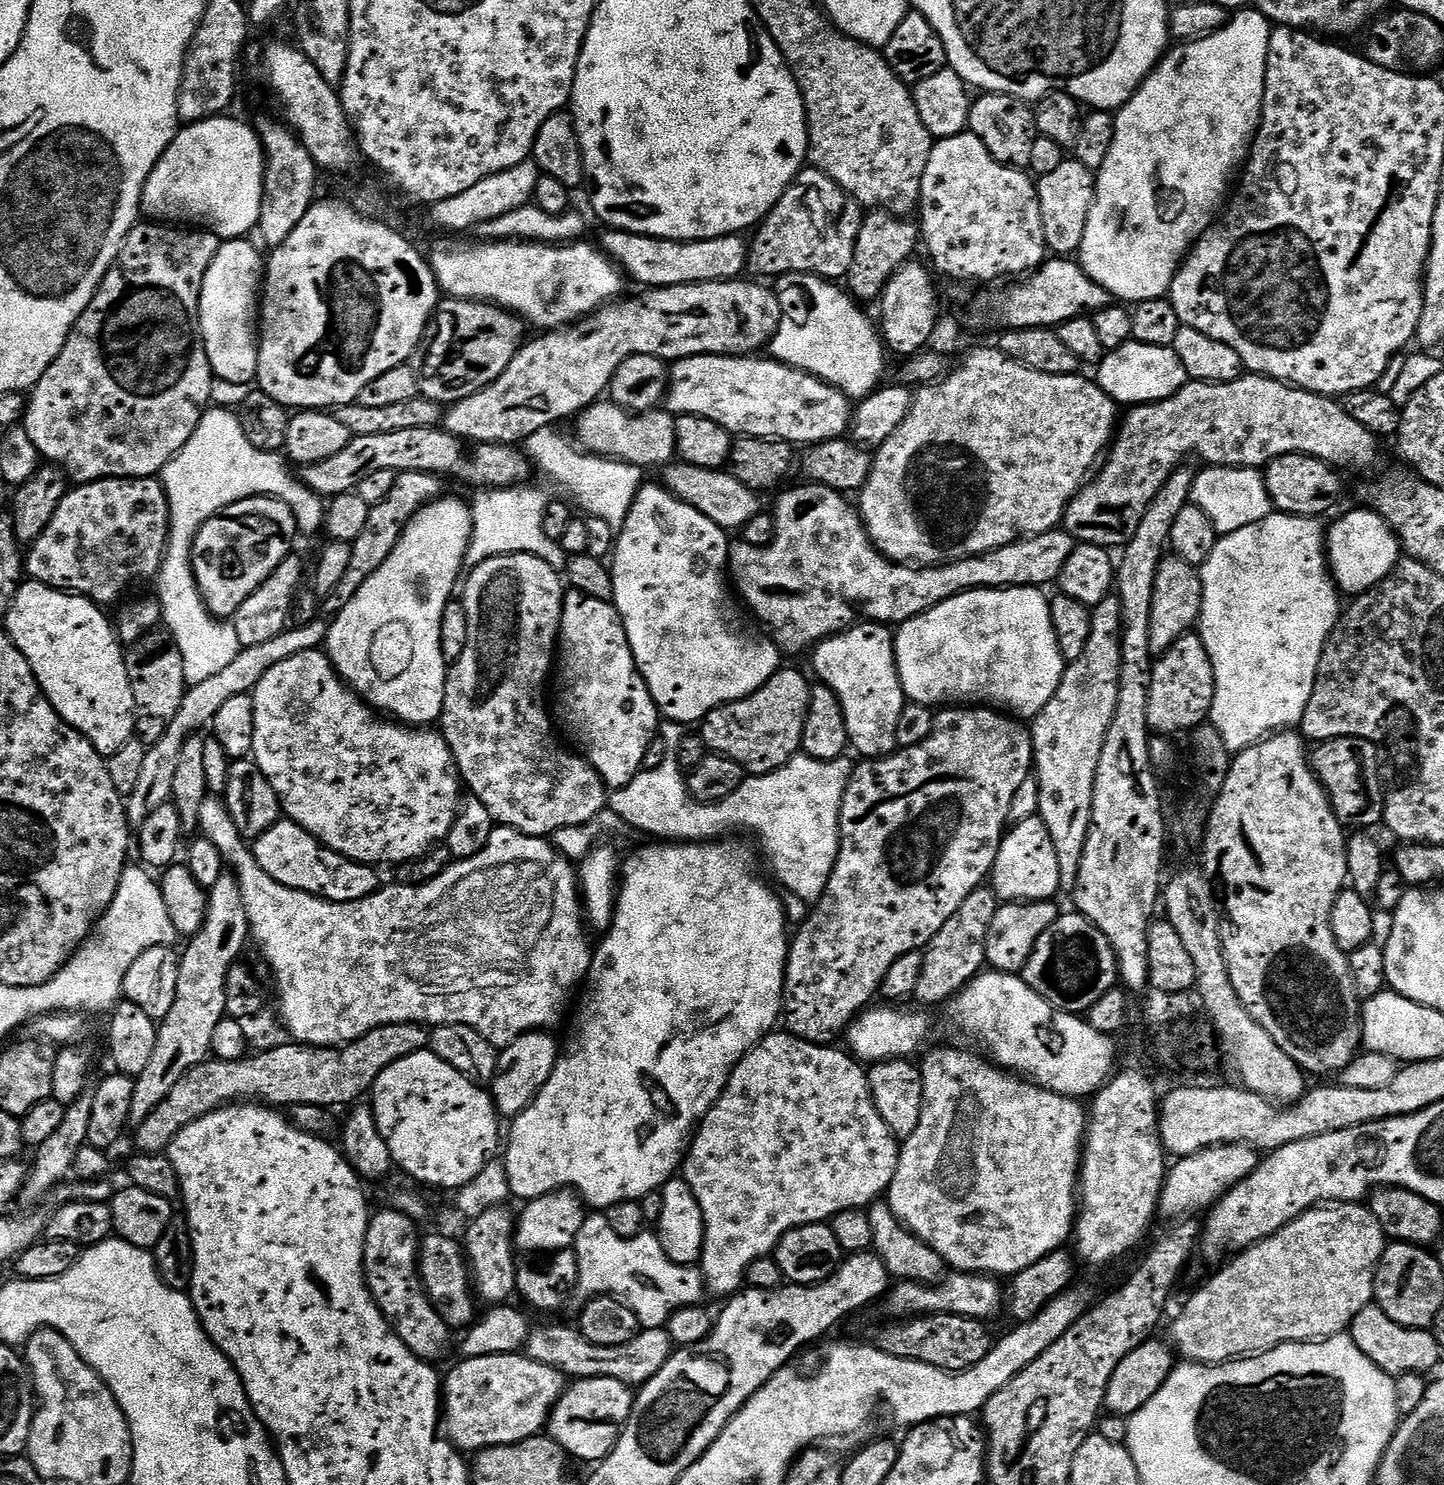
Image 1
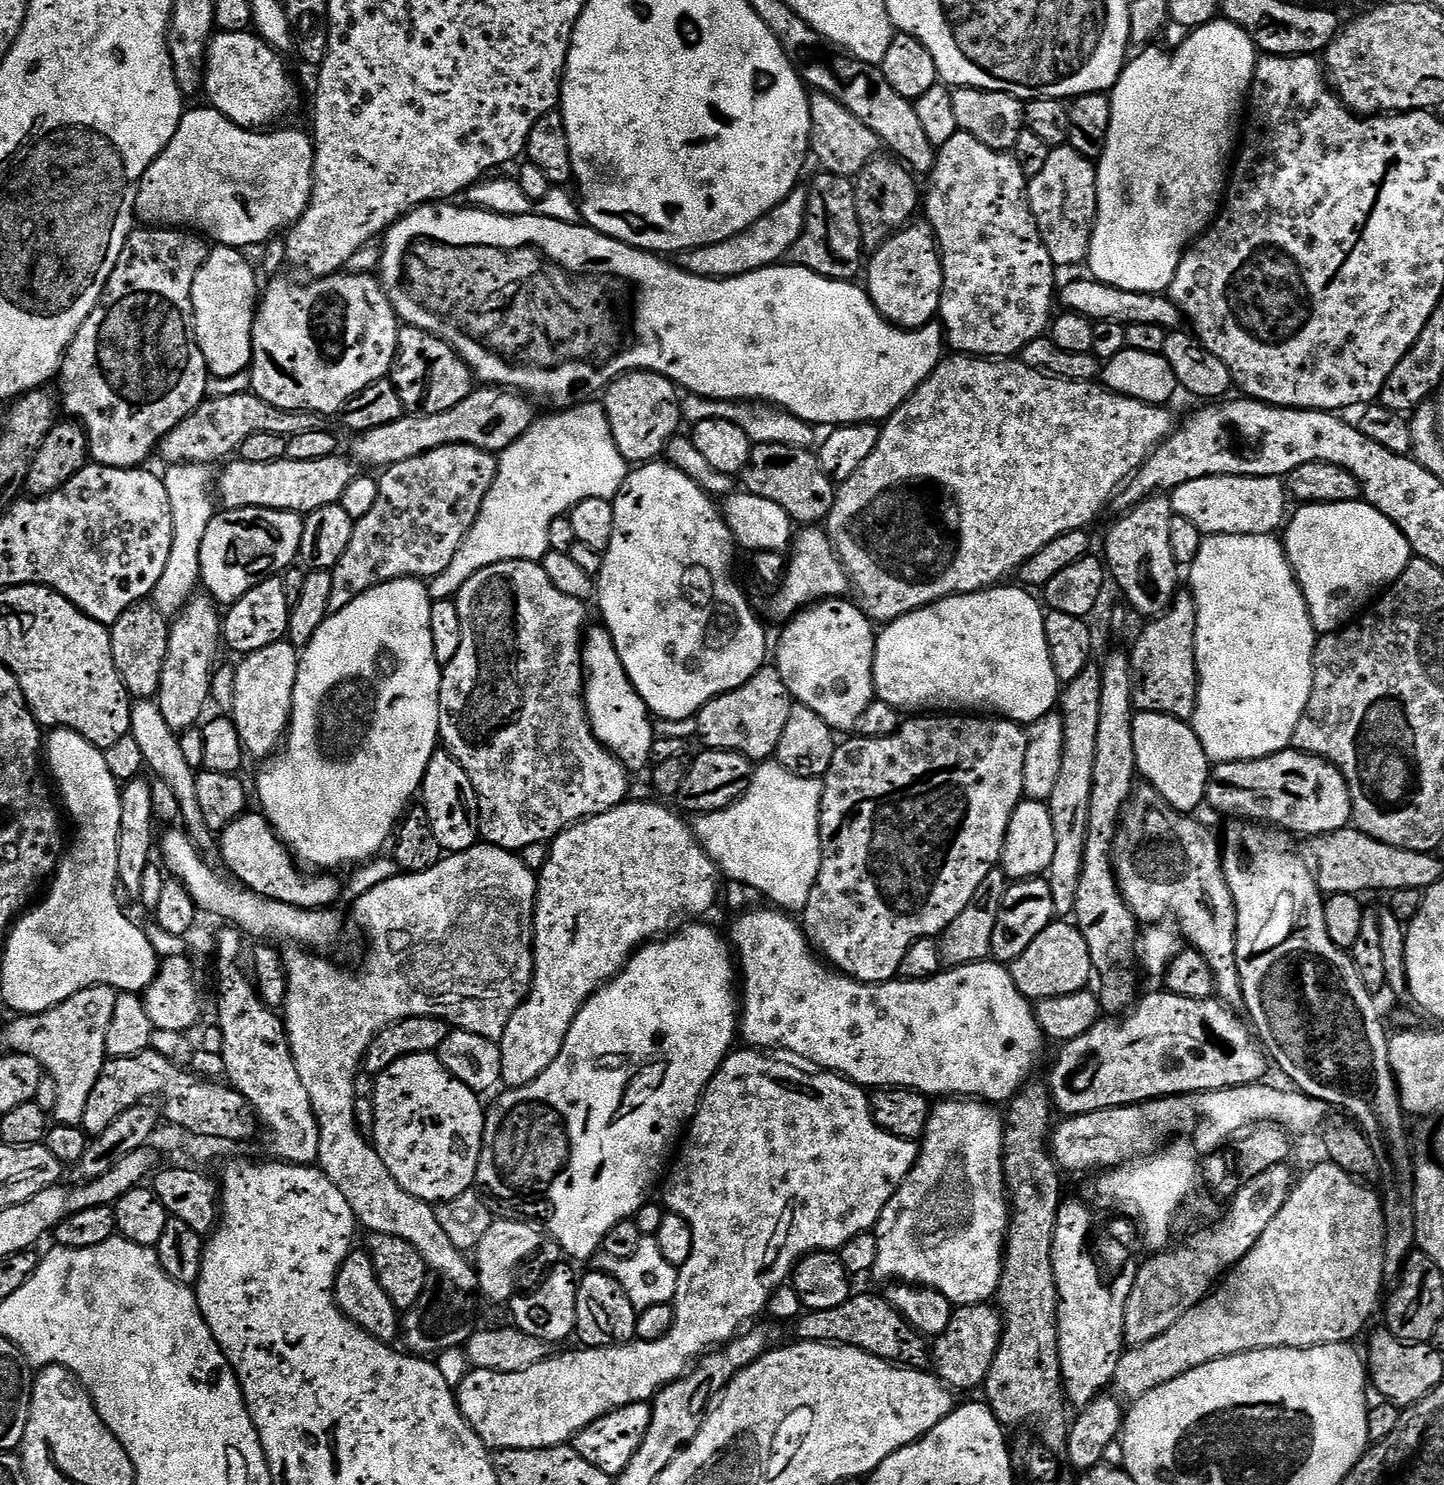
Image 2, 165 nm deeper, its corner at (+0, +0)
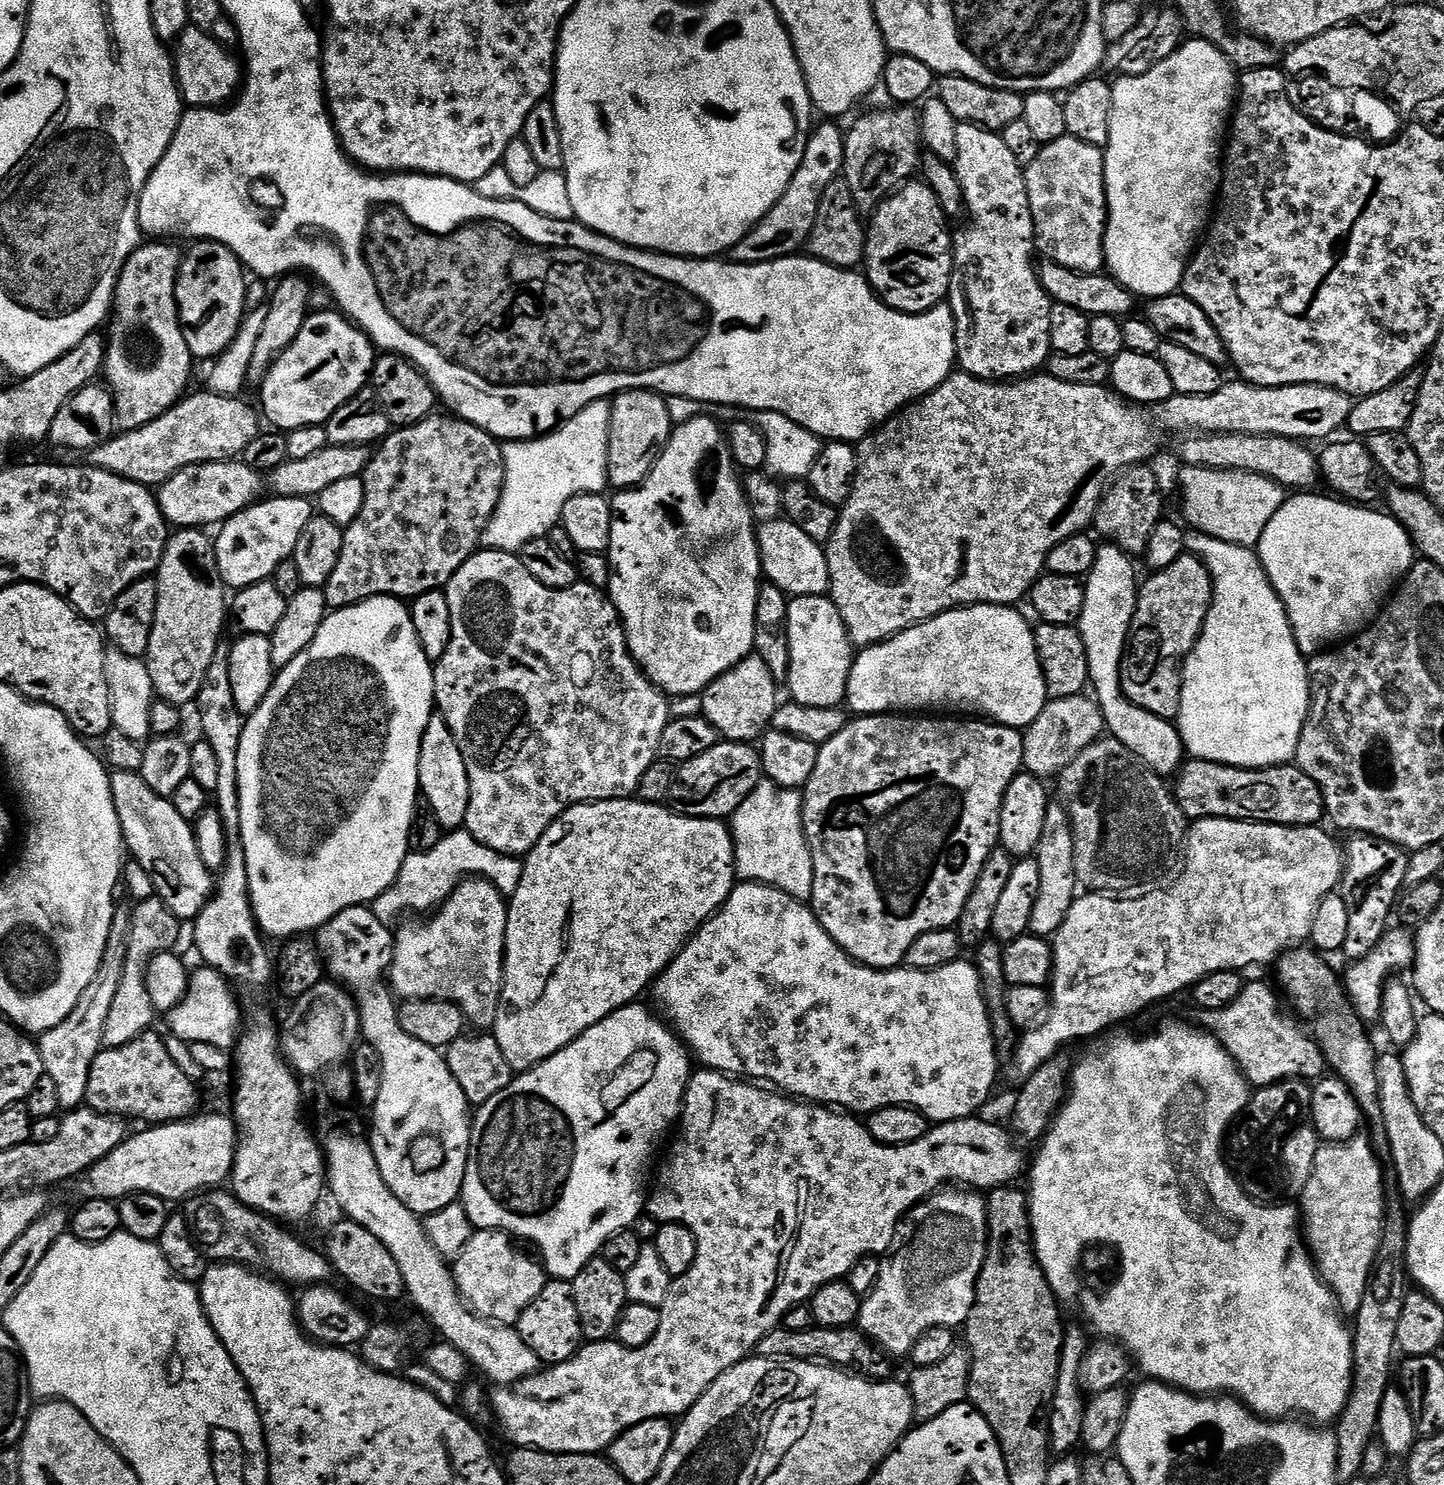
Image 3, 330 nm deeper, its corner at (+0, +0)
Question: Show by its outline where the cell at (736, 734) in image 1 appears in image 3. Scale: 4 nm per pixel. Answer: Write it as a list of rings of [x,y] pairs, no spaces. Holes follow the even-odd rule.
[[[758,655],[747,656],[738,666],[726,670],[699,697],[702,715],[711,722],[725,741],[734,744],[752,744],[769,731],[778,707],[776,700],[778,681],[770,674],[770,666]]]

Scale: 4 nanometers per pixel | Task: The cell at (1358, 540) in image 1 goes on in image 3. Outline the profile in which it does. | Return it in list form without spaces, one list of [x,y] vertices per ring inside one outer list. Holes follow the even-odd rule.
[[[1316,494],[1289,495],[1285,499],[1284,505],[1278,510],[1278,514],[1274,514],[1274,518],[1270,518],[1270,526],[1266,526],[1258,545],[1258,555],[1262,566],[1274,586],[1274,590],[1282,598],[1282,602],[1286,606],[1290,626],[1294,630],[1294,638],[1298,642],[1298,650],[1306,658],[1318,656],[1321,652],[1331,649],[1333,646],[1339,646],[1351,640],[1353,636],[1360,635],[1380,615],[1386,601],[1396,591],[1400,581],[1412,569],[1414,563],[1412,538],[1409,536],[1408,531],[1396,521],[1395,516],[1384,510],[1372,512],[1376,510],[1368,506],[1357,506],[1355,503],[1345,502],[1343,499],[1333,498],[1331,495],[1328,495],[1329,497],[1312,495]]]

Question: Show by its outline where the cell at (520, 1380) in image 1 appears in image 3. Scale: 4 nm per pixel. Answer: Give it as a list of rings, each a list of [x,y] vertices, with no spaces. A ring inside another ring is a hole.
[[[696,1070],[693,1071],[691,1078],[688,1080],[688,1086],[684,1093],[684,1106],[682,1109],[682,1119],[678,1124],[678,1132],[680,1128],[680,1137],[676,1140],[676,1145],[672,1148],[672,1153],[668,1156],[668,1161],[664,1164],[664,1169],[660,1172],[660,1177],[656,1180],[656,1185],[653,1186],[652,1192],[650,1188],[650,1195],[646,1200],[646,1212],[647,1215],[652,1216],[658,1220],[660,1224],[681,1224],[686,1226],[690,1230],[690,1234],[694,1234],[694,1242],[696,1243],[696,1257],[694,1258],[694,1266],[690,1266],[690,1270],[686,1270],[686,1274],[675,1277],[673,1279],[670,1290],[666,1294],[663,1304],[660,1305],[660,1325],[658,1326],[658,1334],[654,1334],[654,1338],[650,1338],[650,1342],[646,1346],[641,1348],[627,1348],[624,1344],[617,1342],[615,1339],[611,1340],[593,1340],[585,1343],[581,1347],[580,1351],[574,1354],[574,1358],[570,1358],[566,1362],[561,1364],[554,1364],[545,1367],[543,1370],[536,1373],[535,1376],[528,1376],[525,1380],[518,1381],[517,1384],[510,1384],[507,1386],[500,1386],[491,1393],[490,1403],[492,1405],[492,1411],[494,1413],[495,1423],[500,1423],[500,1428],[504,1431],[504,1436],[509,1440],[509,1445],[518,1448],[537,1448],[543,1452],[565,1452],[566,1454],[600,1454],[603,1453],[613,1442],[620,1437],[626,1430],[630,1430],[634,1426],[638,1426],[642,1422],[647,1420],[653,1420],[654,1418],[680,1418],[684,1413],[689,1412],[694,1406],[694,1402],[698,1402],[698,1398],[702,1398],[702,1394],[706,1394],[706,1390],[718,1379],[722,1374],[726,1374],[726,1370],[730,1370],[736,1364],[741,1364],[742,1361],[749,1359],[753,1355],[755,1348],[758,1346],[758,1342],[762,1342],[762,1338],[766,1334],[770,1334],[770,1330],[781,1327],[784,1322],[784,1316],[792,1308],[797,1308],[800,1304],[808,1304],[811,1301],[814,1293],[817,1292],[822,1286],[826,1286],[830,1282],[835,1280],[844,1280],[850,1269],[854,1266],[854,1262],[858,1262],[864,1256],[871,1256],[873,1254],[884,1254],[893,1247],[896,1239],[896,1233],[900,1227],[900,1221],[904,1219],[906,1213],[917,1204],[920,1204],[924,1200],[927,1200],[929,1196],[933,1196],[934,1193],[941,1191],[945,1186],[967,1186],[972,1190],[991,1190],[1001,1186],[1011,1185],[1014,1180],[1020,1176],[1023,1177],[1026,1172],[1026,1160],[1024,1164],[1024,1156],[1020,1153],[1021,1145],[1014,1139],[1013,1133],[1009,1131],[1007,1127],[1004,1128],[1000,1124],[991,1124],[988,1120],[980,1120],[981,1118],[969,1118],[967,1120],[951,1120],[945,1124],[936,1124],[929,1127],[928,1133],[922,1138],[918,1138],[918,1142],[910,1142],[909,1144],[903,1144],[902,1146],[890,1146],[889,1144],[879,1144],[873,1136],[868,1133],[867,1127],[863,1123],[860,1124],[855,1115],[845,1114],[840,1110],[833,1110],[831,1107],[822,1104],[813,1104],[811,1102],[805,1102],[799,1098],[793,1098],[787,1094],[781,1094],[776,1090],[769,1090],[767,1087],[761,1086],[756,1082],[749,1082],[744,1078],[733,1078],[723,1072],[713,1072],[711,1070]]]

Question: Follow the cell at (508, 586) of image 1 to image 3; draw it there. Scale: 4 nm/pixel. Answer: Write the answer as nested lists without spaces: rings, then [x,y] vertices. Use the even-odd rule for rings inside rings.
[[[477,550],[456,571],[454,578],[450,578],[446,591],[450,602],[452,637],[450,646],[446,646],[446,654],[442,654],[442,658],[434,664],[435,707],[450,726],[454,742],[458,742],[458,750],[462,750],[462,762],[466,762],[466,774],[470,778],[470,806],[464,828],[475,840],[482,842],[482,846],[490,846],[490,850],[524,858],[567,808],[573,808],[576,804],[591,804],[593,800],[626,800],[635,793],[638,782],[642,782],[642,774],[650,770],[660,755],[662,730],[666,730],[670,719],[670,700],[648,681],[637,666],[628,649],[628,639],[618,610],[599,588],[578,582],[566,590],[554,590],[550,586],[542,586],[542,582],[538,582],[538,578],[534,578],[534,574],[522,566],[519,555]]]

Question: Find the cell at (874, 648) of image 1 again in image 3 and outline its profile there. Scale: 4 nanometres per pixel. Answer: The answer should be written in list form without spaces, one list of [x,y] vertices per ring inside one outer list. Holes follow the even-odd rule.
[[[827,595],[791,597],[786,631],[790,642],[789,697],[802,706],[841,707],[848,695],[854,645],[836,603]]]

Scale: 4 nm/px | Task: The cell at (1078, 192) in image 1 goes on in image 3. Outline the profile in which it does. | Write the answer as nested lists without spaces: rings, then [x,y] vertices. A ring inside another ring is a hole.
[[[1063,136],[1054,142],[1041,147],[1038,158],[1030,162],[1024,168],[1024,181],[1026,182],[1026,194],[1030,198],[1030,214],[1034,218],[1034,230],[1036,231],[1036,246],[1039,255],[1045,260],[1053,260],[1058,266],[1066,266],[1075,272],[1098,272],[1105,267],[1104,262],[1104,235],[1108,229],[1108,199],[1106,198],[1106,182],[1104,181],[1104,153],[1101,149],[1090,146],[1073,136]]]

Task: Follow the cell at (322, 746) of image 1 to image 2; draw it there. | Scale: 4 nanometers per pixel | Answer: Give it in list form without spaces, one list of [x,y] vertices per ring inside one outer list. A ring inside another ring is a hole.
[[[281,642],[271,644],[257,652],[249,652],[236,668],[236,677],[232,680],[232,712],[230,719],[238,730],[238,738],[242,742],[245,753],[249,757],[260,756],[268,758],[281,747],[288,730],[288,723],[292,717],[292,703],[294,702],[294,682],[298,678],[300,658],[298,650],[293,644]]]

